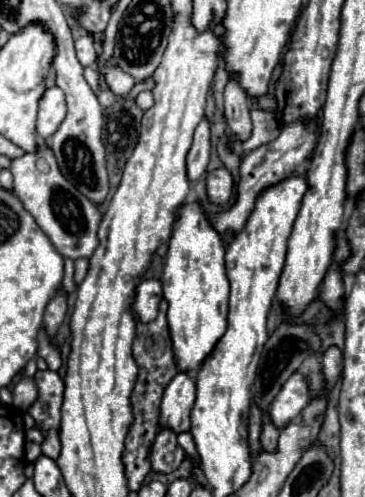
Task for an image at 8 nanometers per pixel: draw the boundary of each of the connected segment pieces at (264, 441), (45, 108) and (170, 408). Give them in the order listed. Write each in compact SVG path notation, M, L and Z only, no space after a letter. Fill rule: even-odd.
M263 423L261 431L261 445L267 453L277 453L277 441L279 441L279 431L271 423Z
M51 87L39 99L39 115L37 115L37 135L41 139L49 139L65 119L65 93L59 87Z
M177 373L175 379L167 385L159 427L171 429L173 433L185 433L191 429L191 409L195 401L195 383L187 373Z

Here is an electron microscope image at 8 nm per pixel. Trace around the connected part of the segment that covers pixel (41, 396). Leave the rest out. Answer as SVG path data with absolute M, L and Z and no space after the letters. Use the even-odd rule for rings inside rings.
M47 369L47 371L37 371L35 385L39 393L35 403L27 409L27 413L35 419L37 427L45 435L45 441L41 443L43 455L57 461L61 453L57 429L61 423L61 403L65 393L65 381L61 379L59 373Z

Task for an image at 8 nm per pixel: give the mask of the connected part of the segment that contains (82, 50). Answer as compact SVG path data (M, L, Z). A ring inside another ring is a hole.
M83 35L75 41L75 51L77 51L77 59L81 61L83 67L89 67L89 65L95 65L95 59L97 59L97 53L95 53L95 47L93 47L93 37L91 35Z

